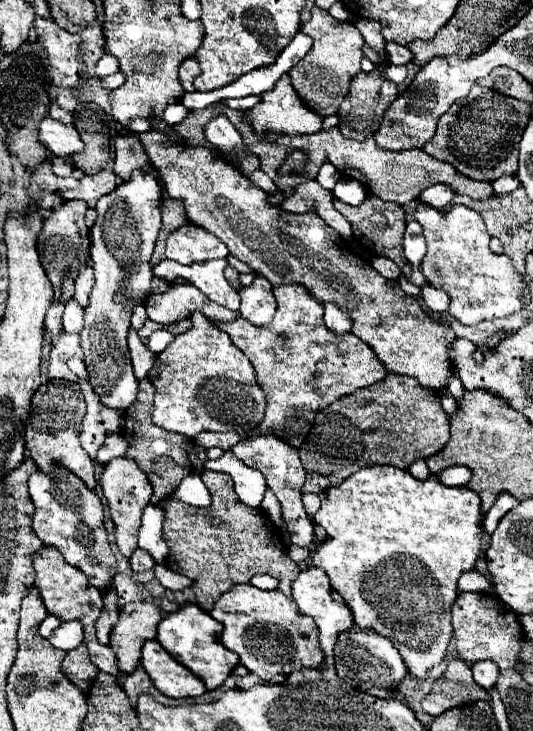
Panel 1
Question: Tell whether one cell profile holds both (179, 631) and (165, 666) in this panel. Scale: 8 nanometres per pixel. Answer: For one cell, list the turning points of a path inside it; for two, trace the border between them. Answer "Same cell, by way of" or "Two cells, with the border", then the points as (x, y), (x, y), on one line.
Two cells, with the border (155, 639), (177, 663), (185, 666), (192, 674), (200, 678), (206, 685), (207, 691)

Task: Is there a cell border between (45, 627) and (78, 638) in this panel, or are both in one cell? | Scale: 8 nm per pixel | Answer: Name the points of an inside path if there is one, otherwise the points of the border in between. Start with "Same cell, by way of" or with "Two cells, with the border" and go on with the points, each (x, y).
Two cells, with the border (48, 639), (54, 633), (54, 630), (56, 630), (58, 626), (62, 625), (62, 621)

